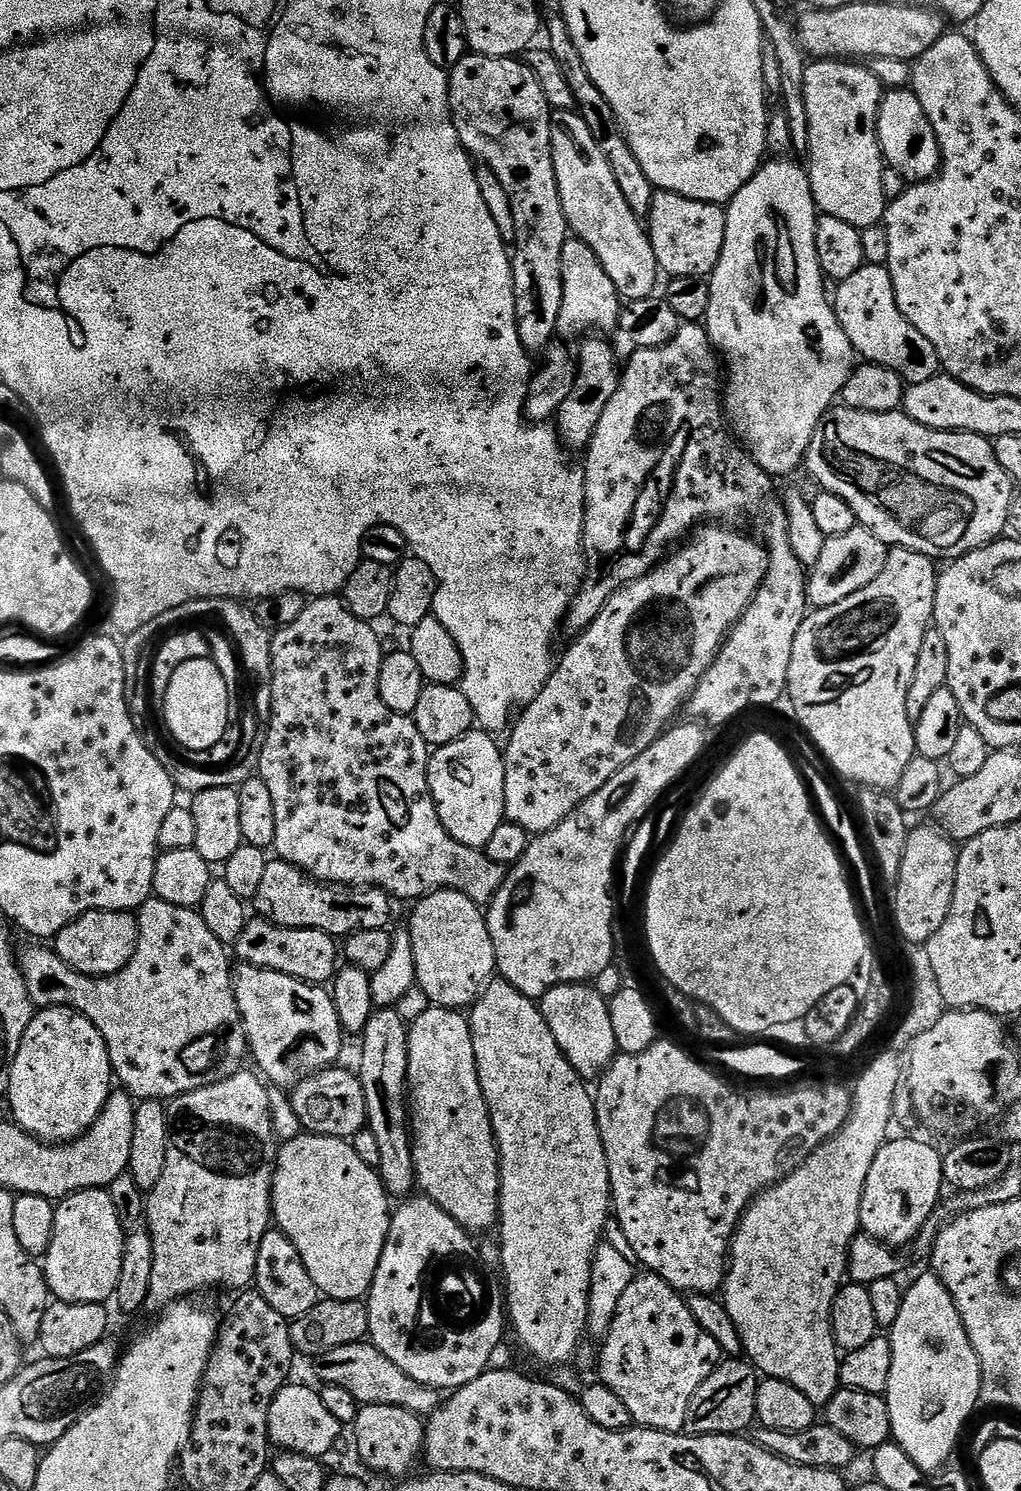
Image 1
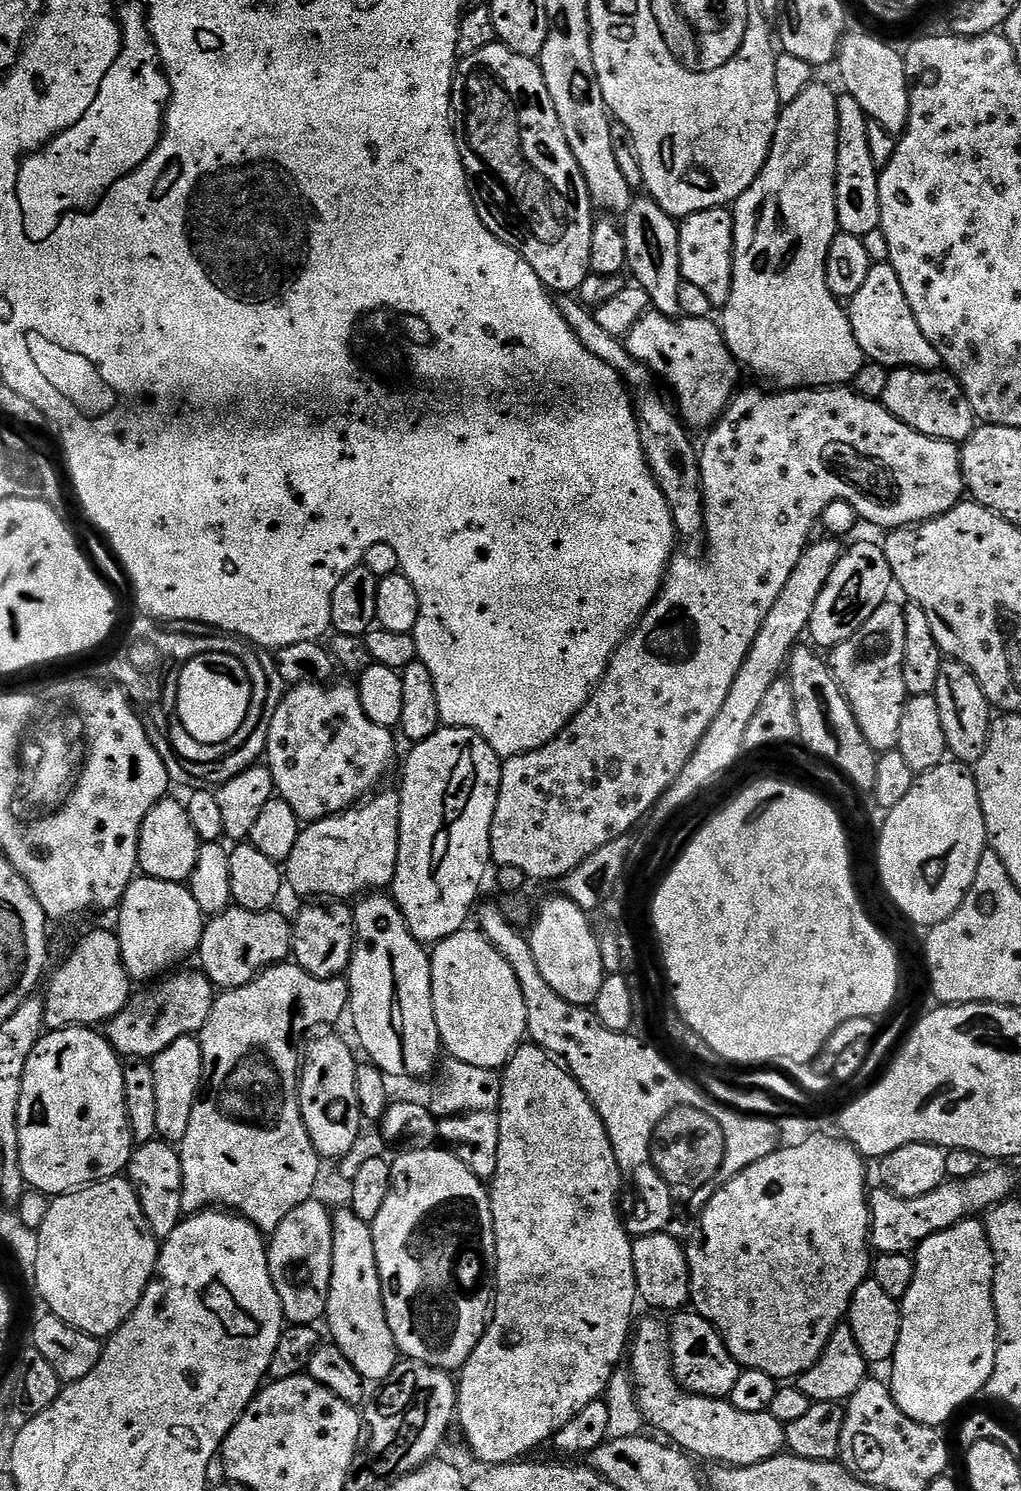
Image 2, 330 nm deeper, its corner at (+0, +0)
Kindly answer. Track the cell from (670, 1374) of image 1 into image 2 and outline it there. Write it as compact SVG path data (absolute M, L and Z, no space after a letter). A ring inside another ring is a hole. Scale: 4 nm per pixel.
M680 1314L675 1317L676 1321L671 1321L670 1324L670 1355L672 1357L672 1375L675 1376L677 1382L679 1382L681 1388L684 1389L685 1392L692 1393L693 1396L714 1396L717 1398L728 1398L731 1397L732 1391L734 1390L734 1382L738 1382L738 1378L740 1377L740 1373L742 1371L742 1366L739 1364L735 1358L730 1354L730 1350L724 1344L724 1337L717 1332L715 1326L710 1323L709 1320L704 1319L703 1316L699 1314L691 1314L692 1316L684 1316L688 1314Z

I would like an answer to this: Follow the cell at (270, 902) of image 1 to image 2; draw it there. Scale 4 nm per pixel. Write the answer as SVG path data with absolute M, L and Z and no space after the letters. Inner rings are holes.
M396 790L384 791L377 791L371 798L338 816L327 816L324 820L309 823L301 831L298 842L294 842L294 850L286 861L286 884L289 889L292 887L300 896L312 896L308 898L331 898L336 902L348 902L351 901L351 896L360 898L391 885L398 862L400 794Z

